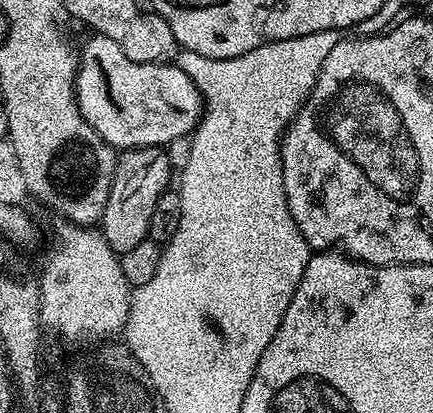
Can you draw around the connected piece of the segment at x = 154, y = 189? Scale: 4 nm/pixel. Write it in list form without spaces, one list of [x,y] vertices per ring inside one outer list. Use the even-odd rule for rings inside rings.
[[[161,147],[132,148],[118,156],[118,165],[114,167],[114,181],[100,221],[102,237],[113,252],[121,254],[133,250],[149,237],[152,210],[156,210],[160,194],[171,187],[170,175],[172,169]]]

